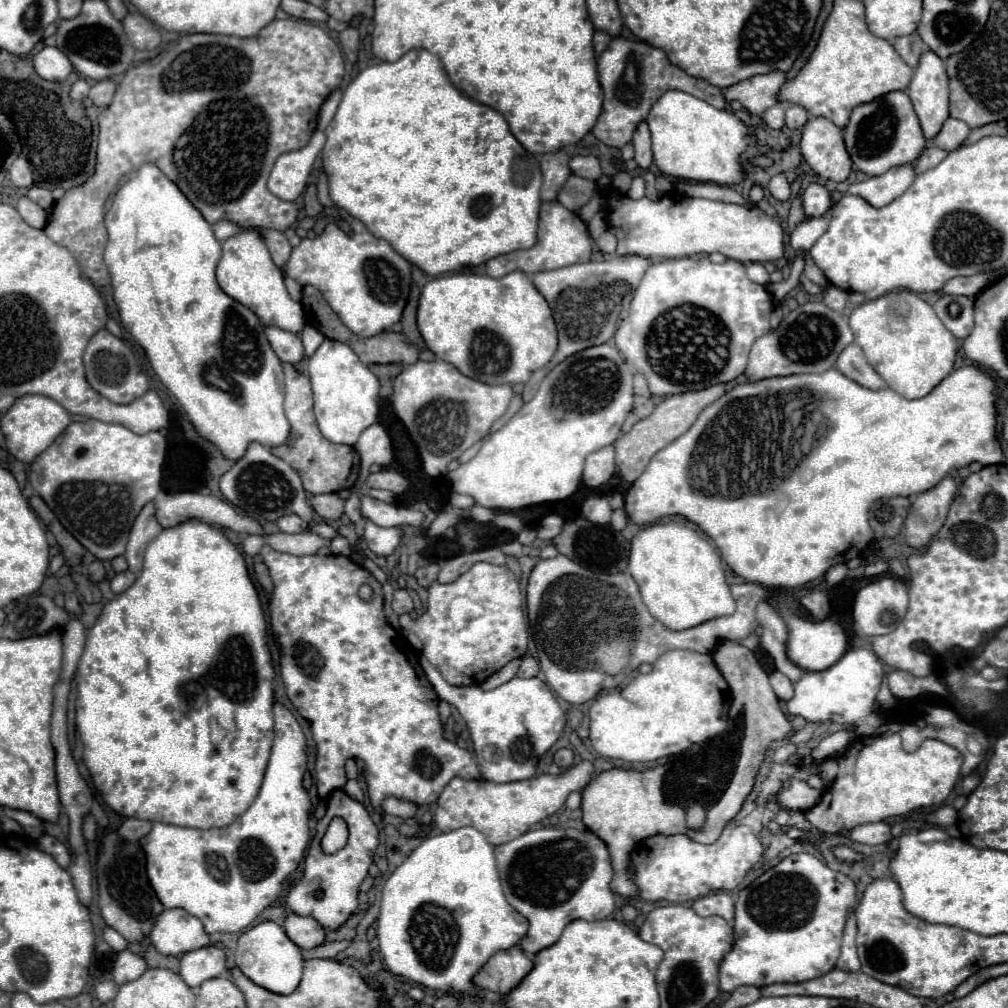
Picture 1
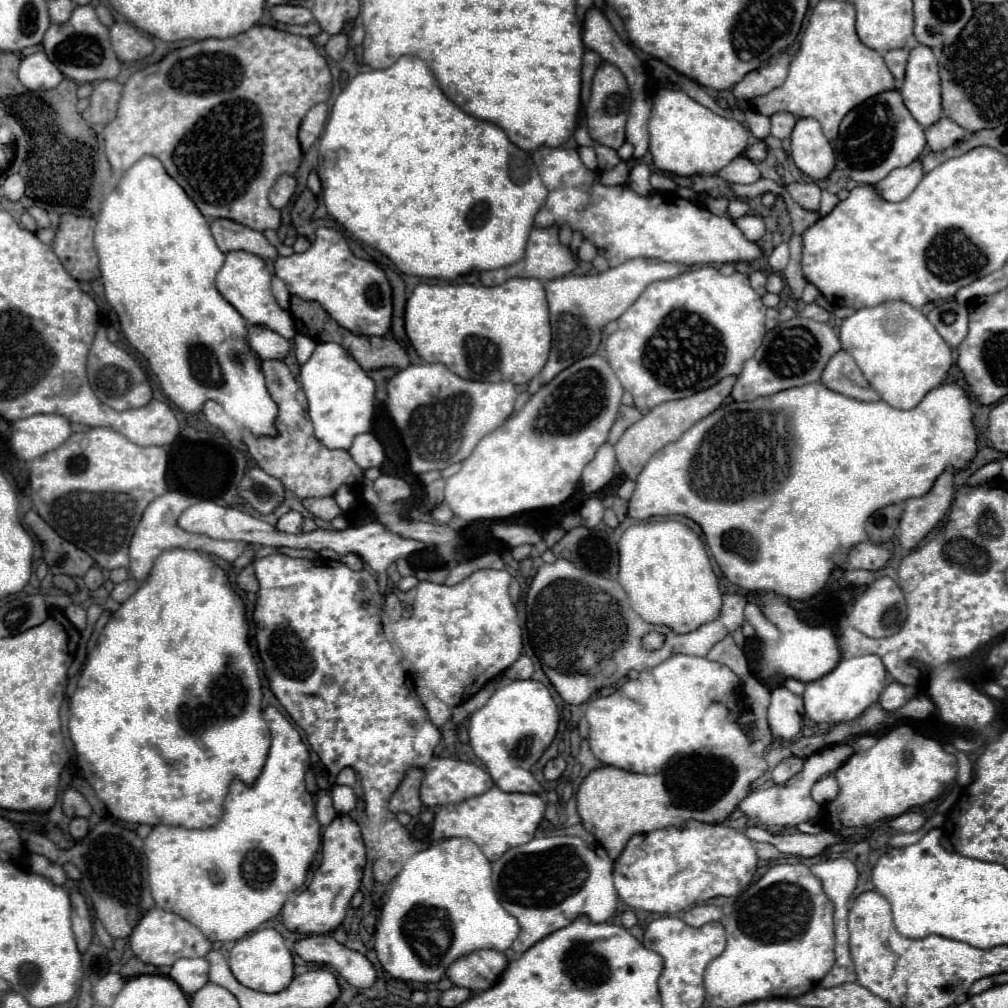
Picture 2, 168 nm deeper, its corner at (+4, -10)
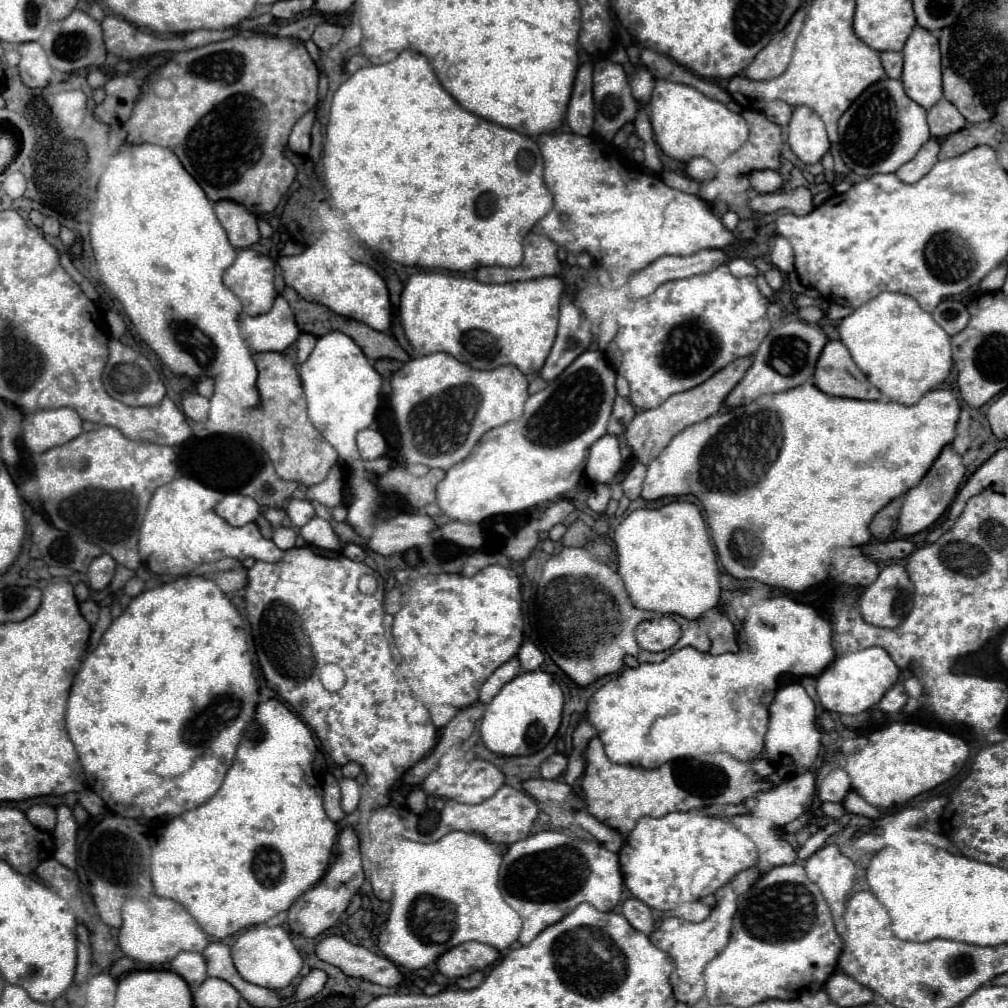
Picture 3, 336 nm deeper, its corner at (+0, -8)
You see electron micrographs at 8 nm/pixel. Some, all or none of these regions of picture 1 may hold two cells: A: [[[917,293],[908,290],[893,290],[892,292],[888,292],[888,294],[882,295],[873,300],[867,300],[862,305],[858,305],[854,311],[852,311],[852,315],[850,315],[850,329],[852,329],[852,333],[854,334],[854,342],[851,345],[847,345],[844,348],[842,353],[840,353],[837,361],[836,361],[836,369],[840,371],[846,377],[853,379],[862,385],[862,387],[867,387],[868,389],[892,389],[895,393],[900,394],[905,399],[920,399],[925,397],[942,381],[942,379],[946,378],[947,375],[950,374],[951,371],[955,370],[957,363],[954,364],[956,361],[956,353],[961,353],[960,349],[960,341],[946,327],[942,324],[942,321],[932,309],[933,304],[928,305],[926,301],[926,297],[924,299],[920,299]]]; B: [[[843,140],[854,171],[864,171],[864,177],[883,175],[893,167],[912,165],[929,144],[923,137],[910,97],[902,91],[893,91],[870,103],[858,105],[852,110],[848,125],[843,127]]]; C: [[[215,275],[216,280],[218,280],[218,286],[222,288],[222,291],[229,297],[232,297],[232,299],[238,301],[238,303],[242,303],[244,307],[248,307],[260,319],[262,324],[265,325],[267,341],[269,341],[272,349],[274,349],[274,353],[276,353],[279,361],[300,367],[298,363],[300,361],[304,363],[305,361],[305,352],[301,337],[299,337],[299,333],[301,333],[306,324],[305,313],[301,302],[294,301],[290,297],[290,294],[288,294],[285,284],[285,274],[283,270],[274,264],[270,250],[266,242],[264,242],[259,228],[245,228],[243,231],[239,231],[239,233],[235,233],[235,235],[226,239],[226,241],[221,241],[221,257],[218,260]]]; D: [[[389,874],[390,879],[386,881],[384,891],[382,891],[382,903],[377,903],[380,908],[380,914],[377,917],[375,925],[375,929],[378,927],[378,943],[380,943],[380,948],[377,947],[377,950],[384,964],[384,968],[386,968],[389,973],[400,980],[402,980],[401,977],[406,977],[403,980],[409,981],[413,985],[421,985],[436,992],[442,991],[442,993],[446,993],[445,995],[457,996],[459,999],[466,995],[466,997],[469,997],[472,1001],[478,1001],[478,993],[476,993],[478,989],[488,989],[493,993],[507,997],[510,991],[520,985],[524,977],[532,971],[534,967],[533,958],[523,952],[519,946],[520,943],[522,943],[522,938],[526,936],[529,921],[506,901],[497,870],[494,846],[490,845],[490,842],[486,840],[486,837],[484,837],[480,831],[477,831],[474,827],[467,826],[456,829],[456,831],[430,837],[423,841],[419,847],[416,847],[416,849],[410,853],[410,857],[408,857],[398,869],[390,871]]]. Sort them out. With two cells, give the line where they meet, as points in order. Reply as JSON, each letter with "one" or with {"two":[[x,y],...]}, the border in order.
{"A":{"two":[[853,342],[861,348],[869,364],[885,382],[884,388]]},"B":"one","C":{"two":[[265,327],[277,326],[298,334]]},"D":{"two":[[518,946],[498,950],[481,967],[472,979],[478,988]]}}

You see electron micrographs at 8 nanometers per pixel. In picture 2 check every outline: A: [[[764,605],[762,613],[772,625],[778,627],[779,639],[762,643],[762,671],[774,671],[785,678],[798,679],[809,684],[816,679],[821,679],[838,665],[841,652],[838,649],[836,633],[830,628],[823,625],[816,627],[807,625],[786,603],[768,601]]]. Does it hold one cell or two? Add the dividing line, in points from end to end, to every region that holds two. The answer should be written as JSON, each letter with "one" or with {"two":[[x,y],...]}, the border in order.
{"A":"one"}

